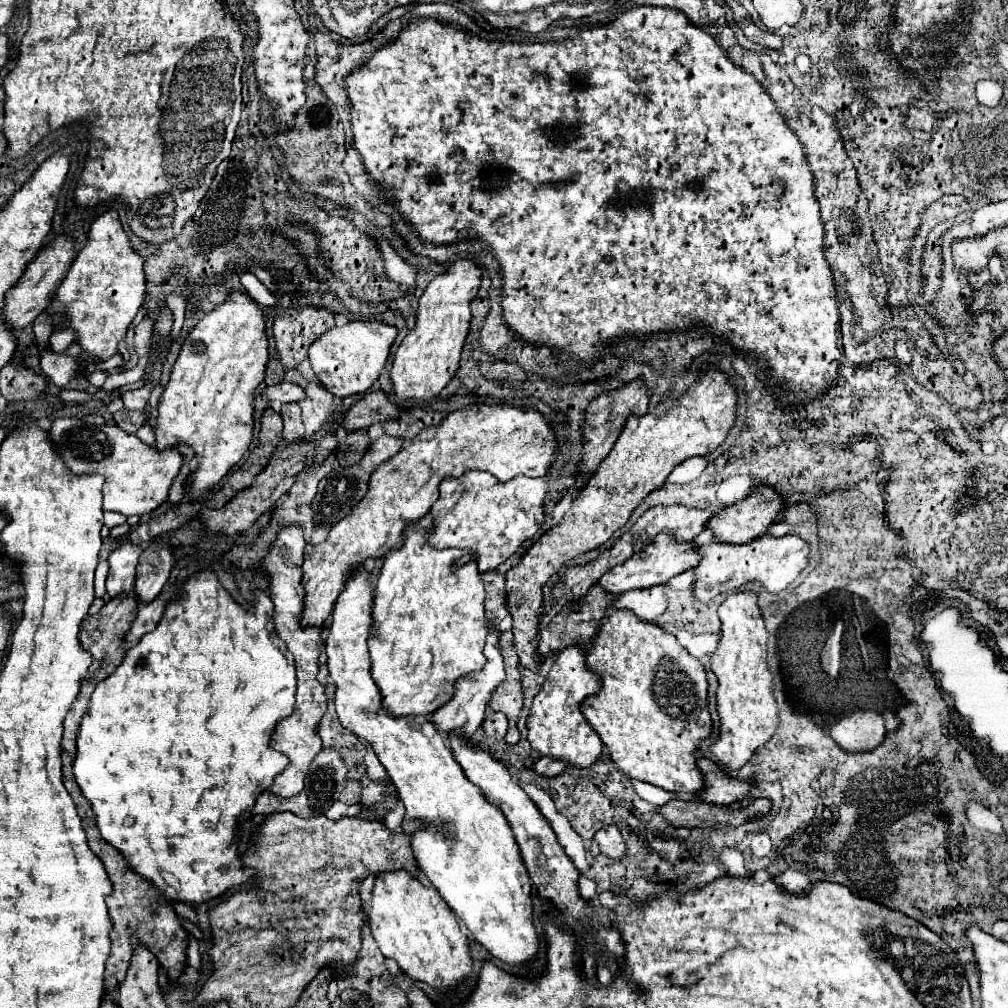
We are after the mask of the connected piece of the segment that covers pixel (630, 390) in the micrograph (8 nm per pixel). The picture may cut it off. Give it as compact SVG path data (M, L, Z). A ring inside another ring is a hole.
M639 379L595 397L587 407L587 419L583 423L583 461L579 463L579 471L593 475L601 459L607 457L607 453L613 449L613 443L617 441L621 429L625 427L625 421L631 415L645 415L647 407L649 407L649 391Z

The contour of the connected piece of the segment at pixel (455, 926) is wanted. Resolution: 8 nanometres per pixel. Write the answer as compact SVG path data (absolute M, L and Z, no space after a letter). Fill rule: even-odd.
M407 871L381 873L375 879L369 927L381 953L397 961L401 971L411 979L433 987L437 997L457 989L473 973L469 937L461 933L457 917L433 887L423 885Z

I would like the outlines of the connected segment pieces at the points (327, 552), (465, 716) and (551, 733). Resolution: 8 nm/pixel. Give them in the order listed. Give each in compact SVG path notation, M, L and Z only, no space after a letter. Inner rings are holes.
M473 403L449 413L439 425L425 427L415 439L405 443L395 457L377 467L363 501L329 531L323 543L311 547L305 555L303 585L307 595L301 623L327 623L349 571L369 557L377 559L397 549L405 525L417 523L437 501L439 483L445 477L461 477L471 469L489 471L499 481L509 481L517 475L545 477L555 463L555 451L557 439L551 431L551 423L537 409Z
M489 623L489 635L487 635L487 645L485 645L483 653L487 659L485 667L479 673L475 673L473 677L461 677L461 681L457 681L457 689L453 693L453 699L449 703L445 703L441 709L437 709L437 713L431 715L431 721L439 731L449 733L451 729L463 727L465 735L471 737L473 731L477 731L477 727L481 725L481 721L485 717L487 703L493 695L493 689L497 689L497 685L505 679L505 663L503 663L503 657L499 653L499 633L497 633L493 623Z
M575 645L575 647L567 647L567 649L561 649L553 661L553 667L539 691L539 695L533 699L533 705L531 705L531 711L527 715L527 729L529 729L529 743L535 751L539 751L541 755L551 755L555 759L565 759L569 761L569 765L575 765L575 767L587 767L591 765L595 759L601 757L601 749L603 749L603 743L599 739L599 735L591 729L591 725L587 723L587 719L583 717L581 713L581 703L589 697L589 695L595 695L597 691L601 689L601 677L597 677L597 673L593 673L589 667L587 667L587 653L583 647Z

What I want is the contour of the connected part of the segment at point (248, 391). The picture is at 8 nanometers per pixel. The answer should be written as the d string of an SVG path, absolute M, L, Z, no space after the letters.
M233 289L219 307L207 313L185 339L179 359L171 373L171 381L165 387L159 401L155 435L157 435L157 449L177 445L179 441L193 447L195 459L199 463L197 471L191 473L193 499L199 497L205 489L217 485L249 449L253 439L255 389L263 383L267 359L269 359L269 341L265 335L265 313L247 293L239 289Z

